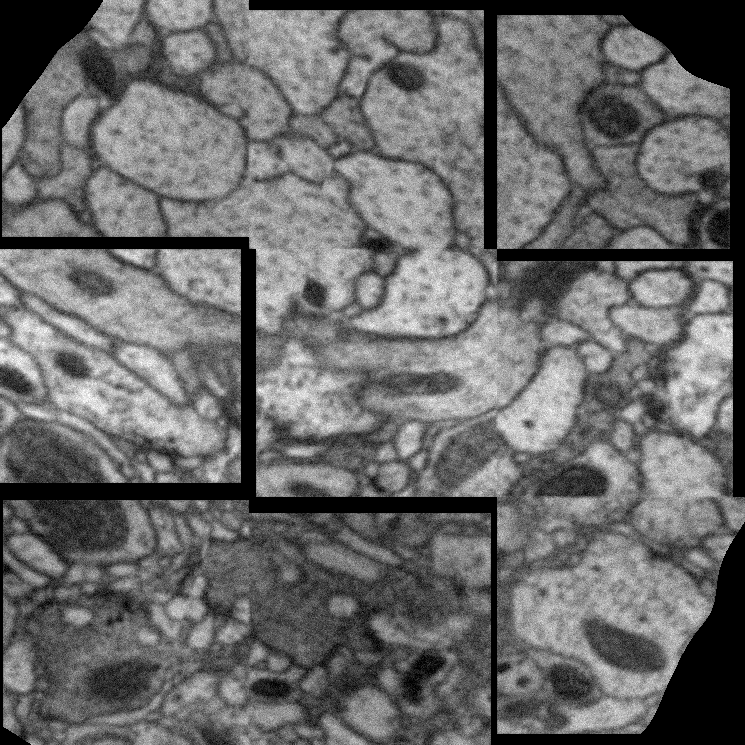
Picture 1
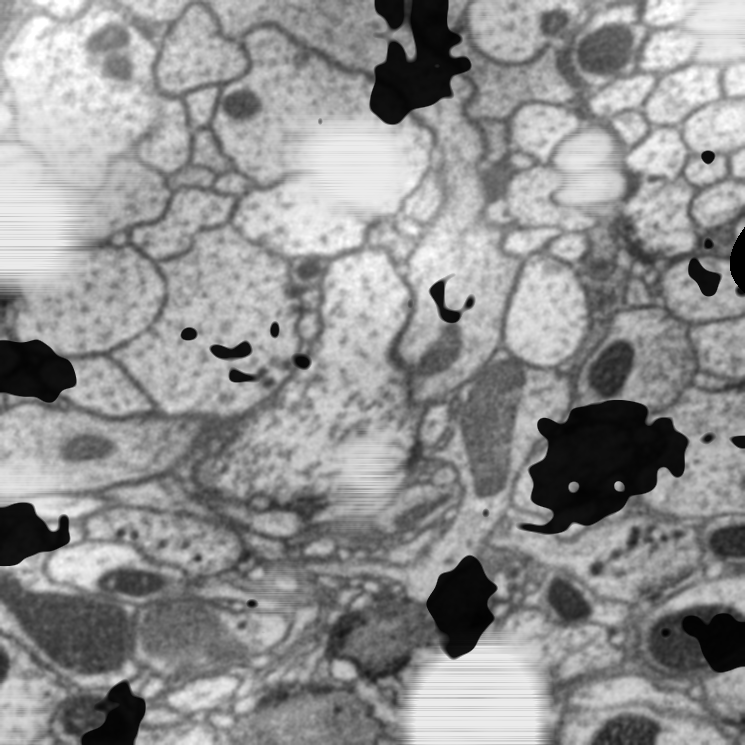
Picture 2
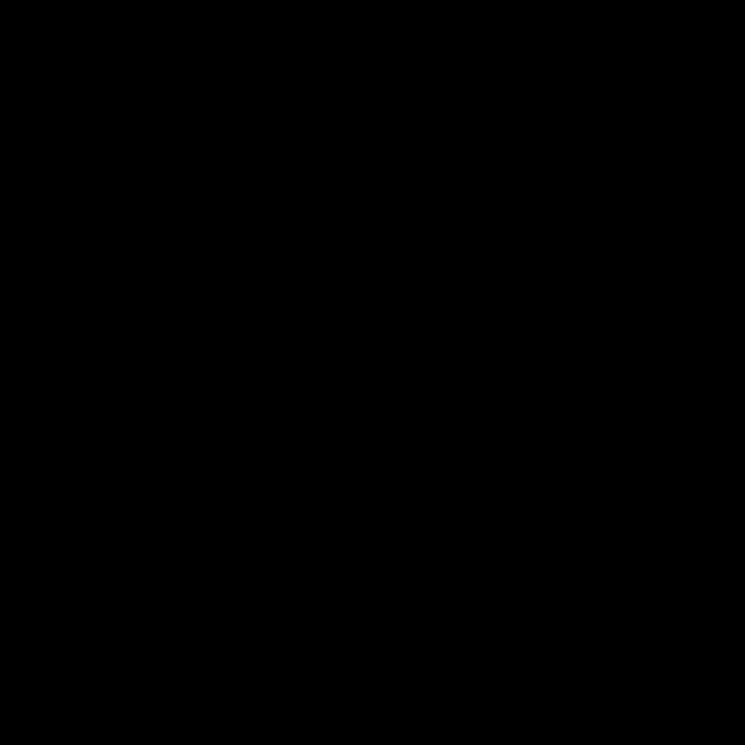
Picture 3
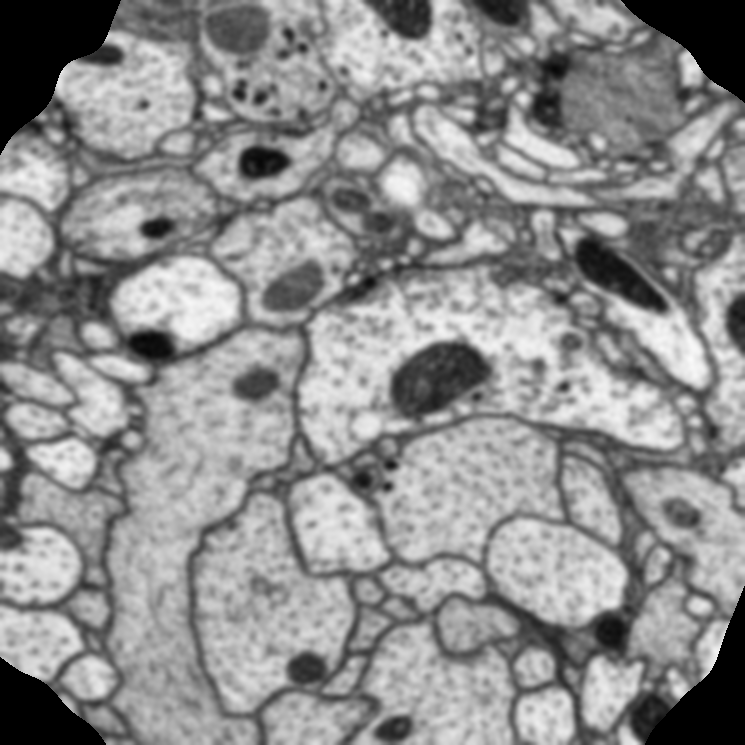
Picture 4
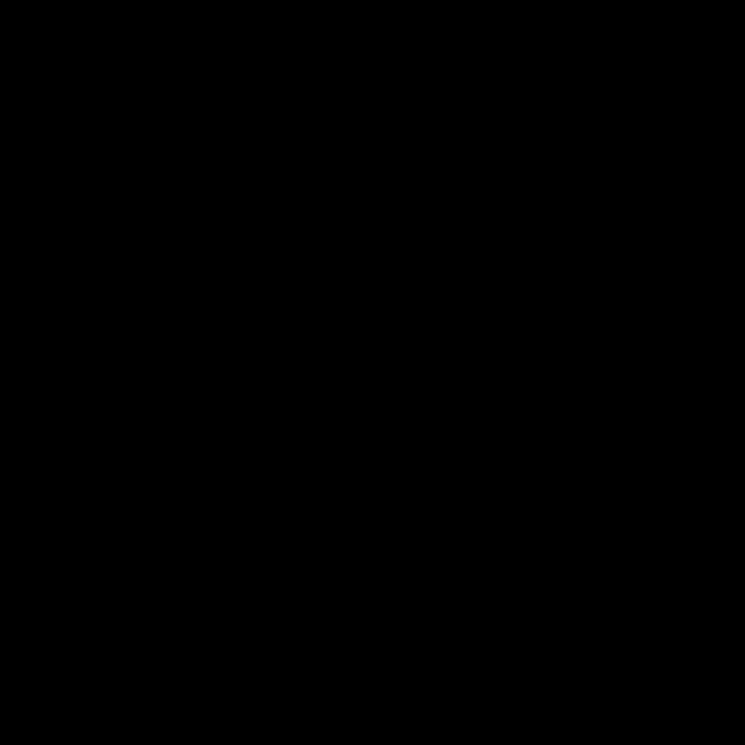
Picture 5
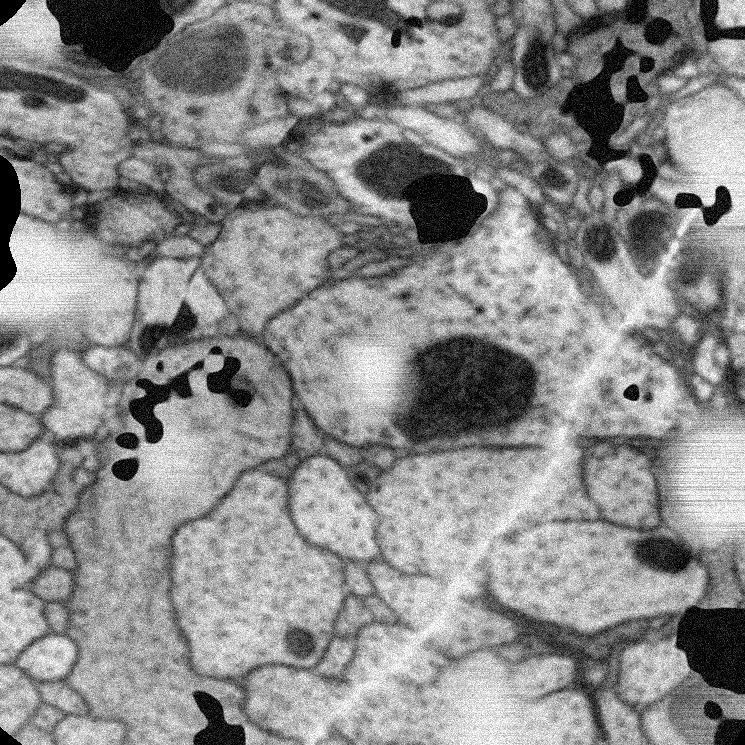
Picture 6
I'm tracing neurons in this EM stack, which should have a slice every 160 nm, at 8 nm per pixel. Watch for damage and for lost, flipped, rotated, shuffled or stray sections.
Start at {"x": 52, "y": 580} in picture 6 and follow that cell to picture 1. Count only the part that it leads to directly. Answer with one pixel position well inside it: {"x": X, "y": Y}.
{"x": 614, "y": 116}

